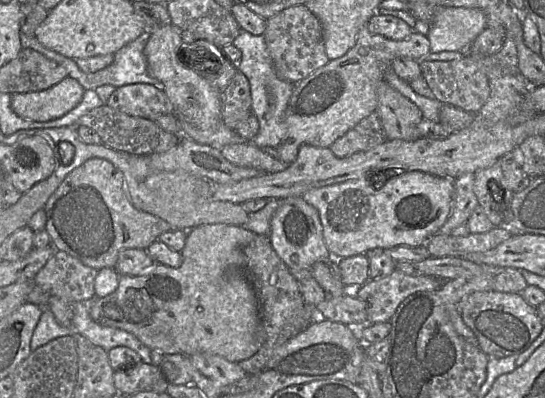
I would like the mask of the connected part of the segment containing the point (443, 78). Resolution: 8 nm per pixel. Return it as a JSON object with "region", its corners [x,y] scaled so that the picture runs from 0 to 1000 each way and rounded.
{"region":[[[927,88],[921,121],[901,141],[853,138],[831,153],[771,153],[772,188],[793,226],[796,246],[855,281],[877,284],[899,241],[897,171],[917,166],[925,181],[950,181],[949,116]]]}

